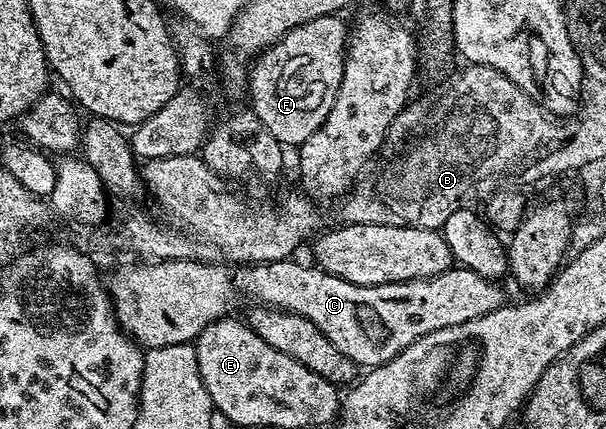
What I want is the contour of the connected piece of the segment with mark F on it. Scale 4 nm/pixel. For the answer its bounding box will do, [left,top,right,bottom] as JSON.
[247,16,350,147]

